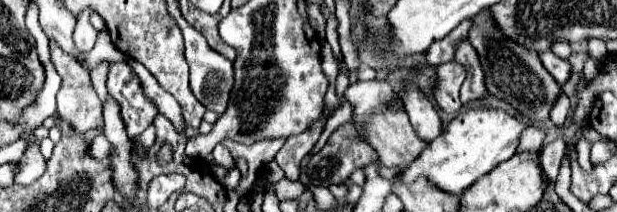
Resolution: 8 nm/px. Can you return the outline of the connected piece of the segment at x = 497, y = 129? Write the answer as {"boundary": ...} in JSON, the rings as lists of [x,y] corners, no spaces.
{"boundary":[[[464,109],[446,125],[440,137],[424,147],[424,151],[402,171],[400,177],[406,185],[414,183],[418,177],[426,177],[432,187],[450,195],[462,195],[474,181],[514,155],[518,135],[524,131],[524,127],[526,125],[522,121],[506,115],[500,109]]]}

